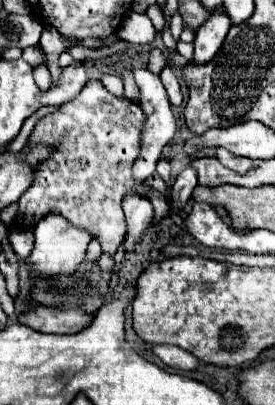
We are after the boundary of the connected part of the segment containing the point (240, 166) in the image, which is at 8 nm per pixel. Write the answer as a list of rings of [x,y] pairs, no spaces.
[[[218,147],[216,149],[216,157],[218,157],[218,161],[224,165],[224,167],[228,167],[228,169],[232,169],[232,171],[236,171],[236,173],[248,173],[250,169],[252,169],[252,159],[248,159],[248,157],[240,157],[240,155],[234,155],[234,153],[228,153],[224,147]]]

